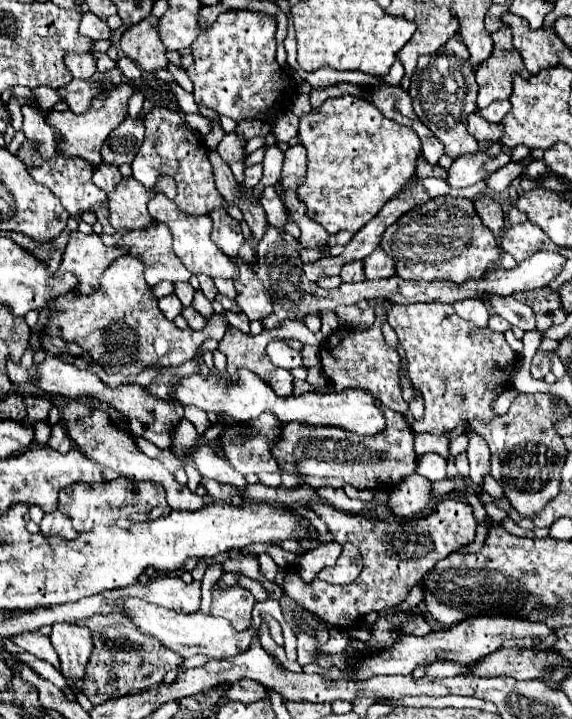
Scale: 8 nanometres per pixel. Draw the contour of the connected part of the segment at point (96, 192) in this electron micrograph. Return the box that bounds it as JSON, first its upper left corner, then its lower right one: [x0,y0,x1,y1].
[18,143,106,215]

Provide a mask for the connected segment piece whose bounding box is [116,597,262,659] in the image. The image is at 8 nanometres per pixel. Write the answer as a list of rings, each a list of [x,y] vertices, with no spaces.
[[[134,597],[128,599],[118,599],[118,605],[124,605],[126,609],[126,617],[130,617],[134,621],[134,625],[146,633],[156,637],[158,641],[162,641],[166,647],[174,649],[176,653],[180,653],[182,657],[192,657],[192,655],[204,655],[208,659],[232,659],[244,651],[250,649],[252,639],[260,637],[260,613],[258,609],[254,611],[254,627],[246,629],[246,631],[236,631],[228,619],[224,617],[212,617],[212,615],[204,615],[202,611],[196,613],[176,613],[172,609],[164,609],[160,605],[152,605]]]

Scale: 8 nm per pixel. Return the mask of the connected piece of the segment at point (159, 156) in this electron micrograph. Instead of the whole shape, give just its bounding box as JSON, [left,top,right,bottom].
[132,107,224,215]

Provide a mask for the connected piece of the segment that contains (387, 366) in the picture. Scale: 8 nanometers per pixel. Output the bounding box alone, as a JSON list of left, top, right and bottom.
[320,303,408,413]

